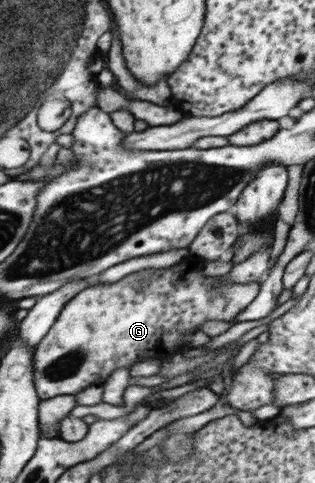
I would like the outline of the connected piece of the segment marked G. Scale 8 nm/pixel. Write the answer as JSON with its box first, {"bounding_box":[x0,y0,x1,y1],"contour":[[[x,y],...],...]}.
{"bounding_box":[33,257,260,400],"contour":[[[187,257],[168,268],[141,270],[125,275],[114,283],[88,285],[74,294],[62,306],[55,322],[33,349],[33,381],[40,400],[56,395],[72,395],[93,383],[101,384],[118,367],[126,367],[144,359],[172,356],[182,345],[180,335],[184,331],[194,331],[194,327],[202,321],[216,319],[229,322],[235,319],[260,291],[259,282],[256,281],[222,285],[220,277],[202,275],[199,263]]]}

